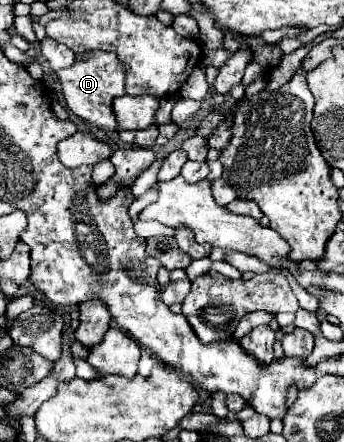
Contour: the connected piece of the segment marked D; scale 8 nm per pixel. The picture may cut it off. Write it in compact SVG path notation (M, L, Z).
M87 50L83 54L75 56L75 64L71 68L61 68L55 74L59 78L67 108L75 116L83 118L85 122L89 122L93 126L101 126L105 130L117 130L111 102L115 96L125 94L125 68L123 68L123 64L119 64L119 58L115 56L115 52Z

